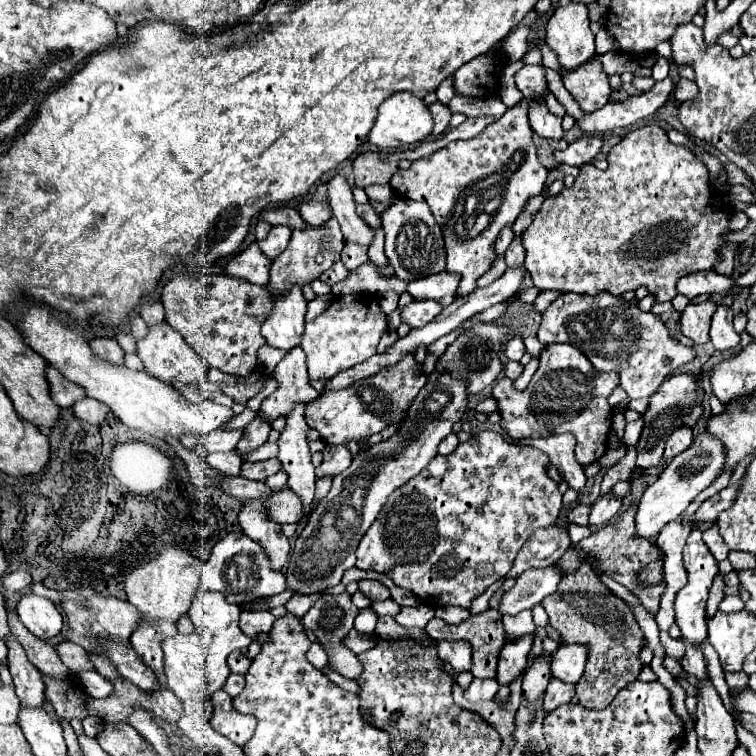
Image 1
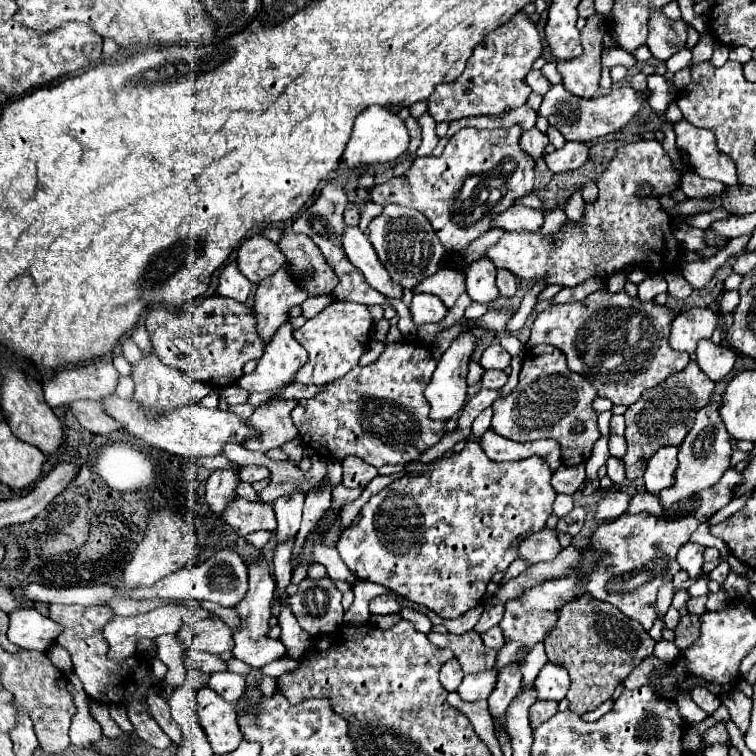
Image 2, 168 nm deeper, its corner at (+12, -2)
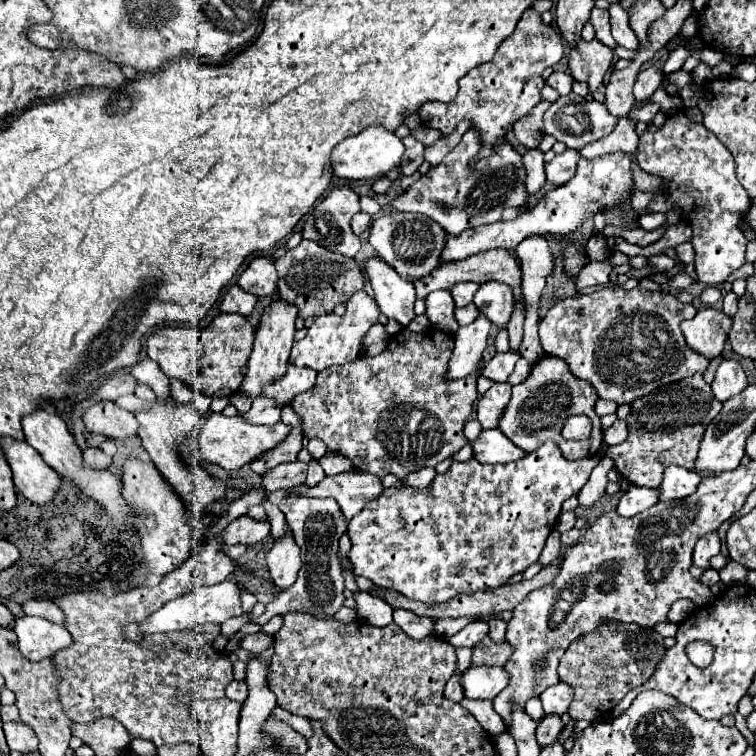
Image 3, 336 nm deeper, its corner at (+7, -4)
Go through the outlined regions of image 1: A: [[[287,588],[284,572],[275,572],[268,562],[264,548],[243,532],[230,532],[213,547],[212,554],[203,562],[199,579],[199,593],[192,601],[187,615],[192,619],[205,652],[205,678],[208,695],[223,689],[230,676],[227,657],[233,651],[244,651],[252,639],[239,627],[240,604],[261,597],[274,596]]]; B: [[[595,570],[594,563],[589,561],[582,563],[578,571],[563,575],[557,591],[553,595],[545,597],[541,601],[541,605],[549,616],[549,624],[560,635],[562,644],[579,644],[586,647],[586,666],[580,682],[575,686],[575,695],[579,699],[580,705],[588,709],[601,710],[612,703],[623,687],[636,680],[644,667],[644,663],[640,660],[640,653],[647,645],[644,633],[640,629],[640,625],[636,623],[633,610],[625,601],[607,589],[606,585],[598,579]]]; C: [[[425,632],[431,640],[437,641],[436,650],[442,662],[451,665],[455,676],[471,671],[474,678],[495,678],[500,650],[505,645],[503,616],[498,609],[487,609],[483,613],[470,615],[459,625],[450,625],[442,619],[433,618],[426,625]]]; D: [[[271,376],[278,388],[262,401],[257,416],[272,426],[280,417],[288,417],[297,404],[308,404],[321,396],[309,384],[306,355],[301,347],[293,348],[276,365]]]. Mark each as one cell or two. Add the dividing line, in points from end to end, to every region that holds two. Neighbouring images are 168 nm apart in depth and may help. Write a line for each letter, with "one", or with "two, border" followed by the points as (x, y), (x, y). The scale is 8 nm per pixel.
A: two, border (200, 591), (219, 592), (229, 603), (239, 605)
B: one
C: two, border (437, 641), (439, 639), (466, 639), (471, 650), (471, 670)
D: one

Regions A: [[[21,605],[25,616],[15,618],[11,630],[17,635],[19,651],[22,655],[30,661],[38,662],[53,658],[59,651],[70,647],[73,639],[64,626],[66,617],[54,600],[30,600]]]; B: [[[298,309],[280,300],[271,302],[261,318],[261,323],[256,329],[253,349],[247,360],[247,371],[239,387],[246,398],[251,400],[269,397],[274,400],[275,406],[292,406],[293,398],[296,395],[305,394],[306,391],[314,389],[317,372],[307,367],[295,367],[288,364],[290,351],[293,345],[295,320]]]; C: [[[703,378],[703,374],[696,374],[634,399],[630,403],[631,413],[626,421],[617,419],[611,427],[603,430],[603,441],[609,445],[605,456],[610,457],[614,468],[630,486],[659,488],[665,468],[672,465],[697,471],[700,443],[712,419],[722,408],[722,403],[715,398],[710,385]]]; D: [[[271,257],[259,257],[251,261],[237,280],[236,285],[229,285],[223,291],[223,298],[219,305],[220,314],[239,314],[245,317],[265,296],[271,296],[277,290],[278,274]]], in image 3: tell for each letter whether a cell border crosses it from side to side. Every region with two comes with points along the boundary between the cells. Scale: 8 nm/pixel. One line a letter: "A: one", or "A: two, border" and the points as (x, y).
A: two, border (25, 616), (34, 615), (63, 625)
B: two, border (288, 364), (284, 375), (263, 389), (264, 395)
C: two, border (626, 421), (626, 437), (621, 442), (609, 446)
D: two, border (236, 285), (243, 291), (254, 294), (258, 298)

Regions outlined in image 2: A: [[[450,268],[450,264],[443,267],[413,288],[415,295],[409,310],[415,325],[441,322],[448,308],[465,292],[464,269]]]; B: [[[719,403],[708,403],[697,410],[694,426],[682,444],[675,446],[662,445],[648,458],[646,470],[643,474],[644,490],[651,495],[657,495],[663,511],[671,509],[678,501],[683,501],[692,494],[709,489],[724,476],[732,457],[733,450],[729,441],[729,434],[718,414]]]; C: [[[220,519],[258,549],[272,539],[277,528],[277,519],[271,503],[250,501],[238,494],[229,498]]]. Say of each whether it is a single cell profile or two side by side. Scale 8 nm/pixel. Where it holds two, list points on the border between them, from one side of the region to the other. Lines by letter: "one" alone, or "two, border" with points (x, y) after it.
A: two, border (415, 293), (423, 292), (434, 295), (447, 308)
B: two, border (679, 446), (676, 453), (676, 465), (672, 474), (672, 483), (662, 488), (657, 494)
C: two, border (274, 532), (260, 529), (244, 536)

